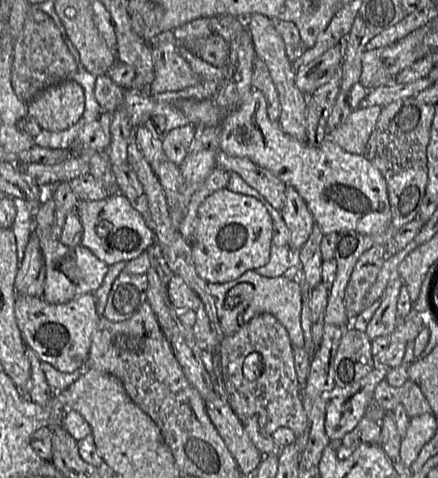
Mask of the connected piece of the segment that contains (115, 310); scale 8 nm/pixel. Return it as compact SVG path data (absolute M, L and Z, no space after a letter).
M123 270L112 284L102 317L112 322L130 319L146 302L147 289L147 274L128 274Z

